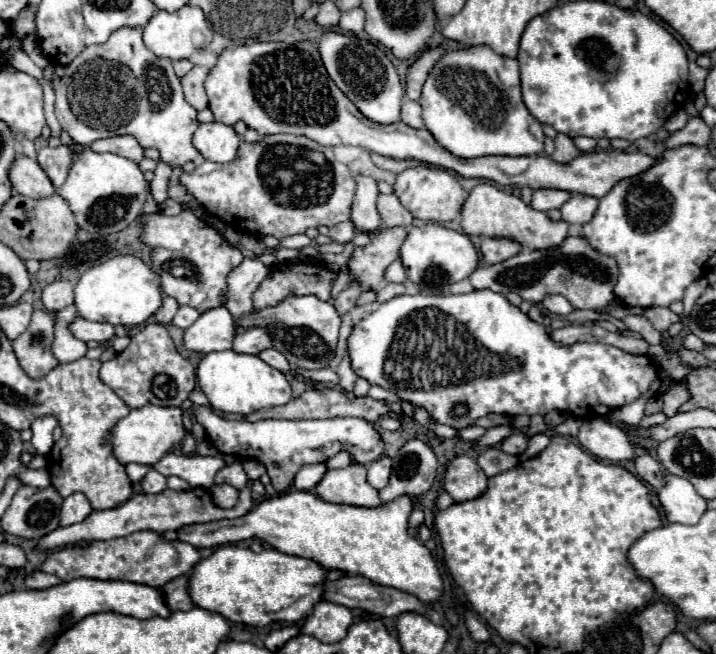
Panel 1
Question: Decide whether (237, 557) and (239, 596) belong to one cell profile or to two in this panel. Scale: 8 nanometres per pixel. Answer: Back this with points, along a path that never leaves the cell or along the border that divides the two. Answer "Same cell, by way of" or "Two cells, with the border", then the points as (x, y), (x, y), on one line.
Same cell, by way of (243, 560), (234, 585), (243, 593)

